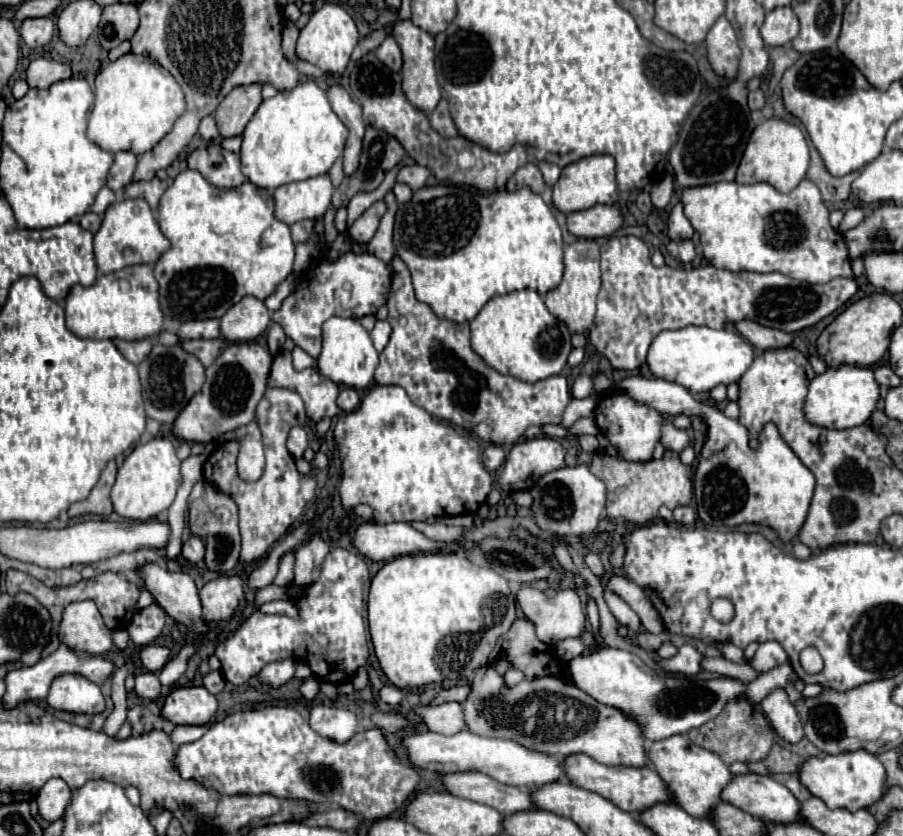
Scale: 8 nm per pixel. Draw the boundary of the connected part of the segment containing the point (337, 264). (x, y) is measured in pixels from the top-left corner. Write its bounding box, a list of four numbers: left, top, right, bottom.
[271,252,391,358]

